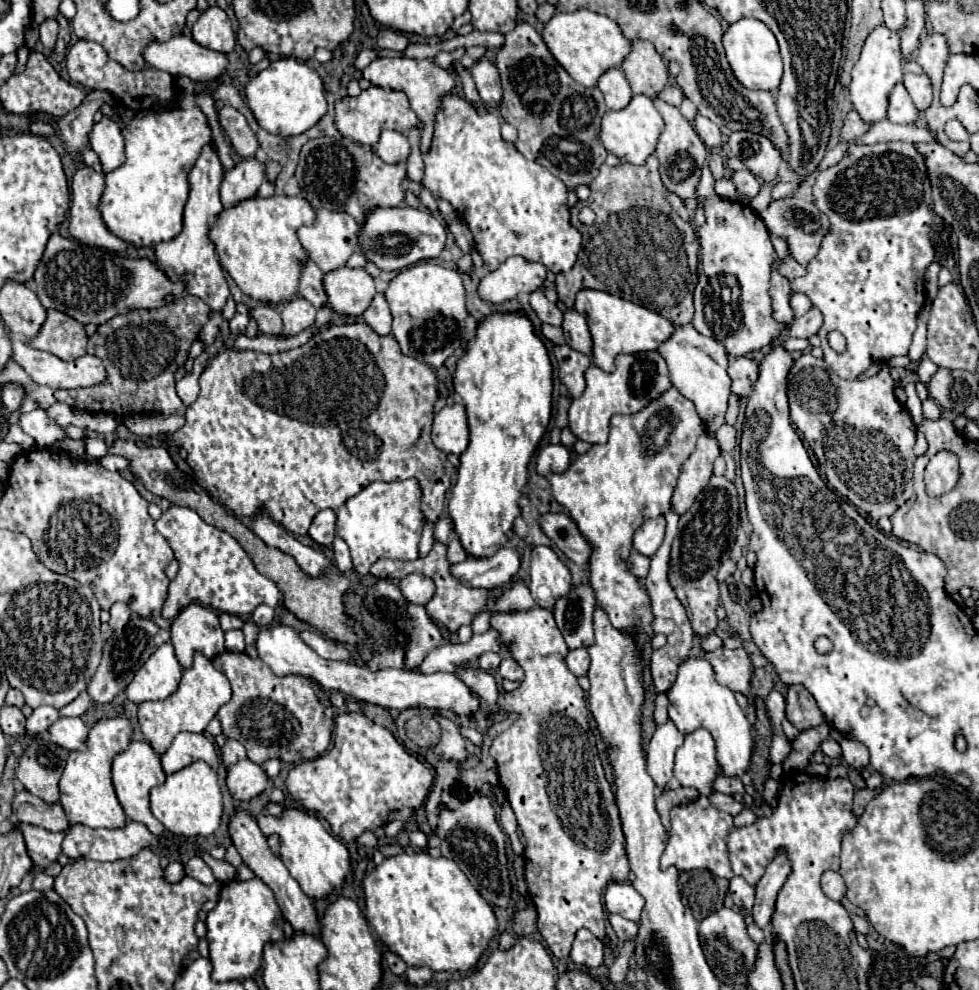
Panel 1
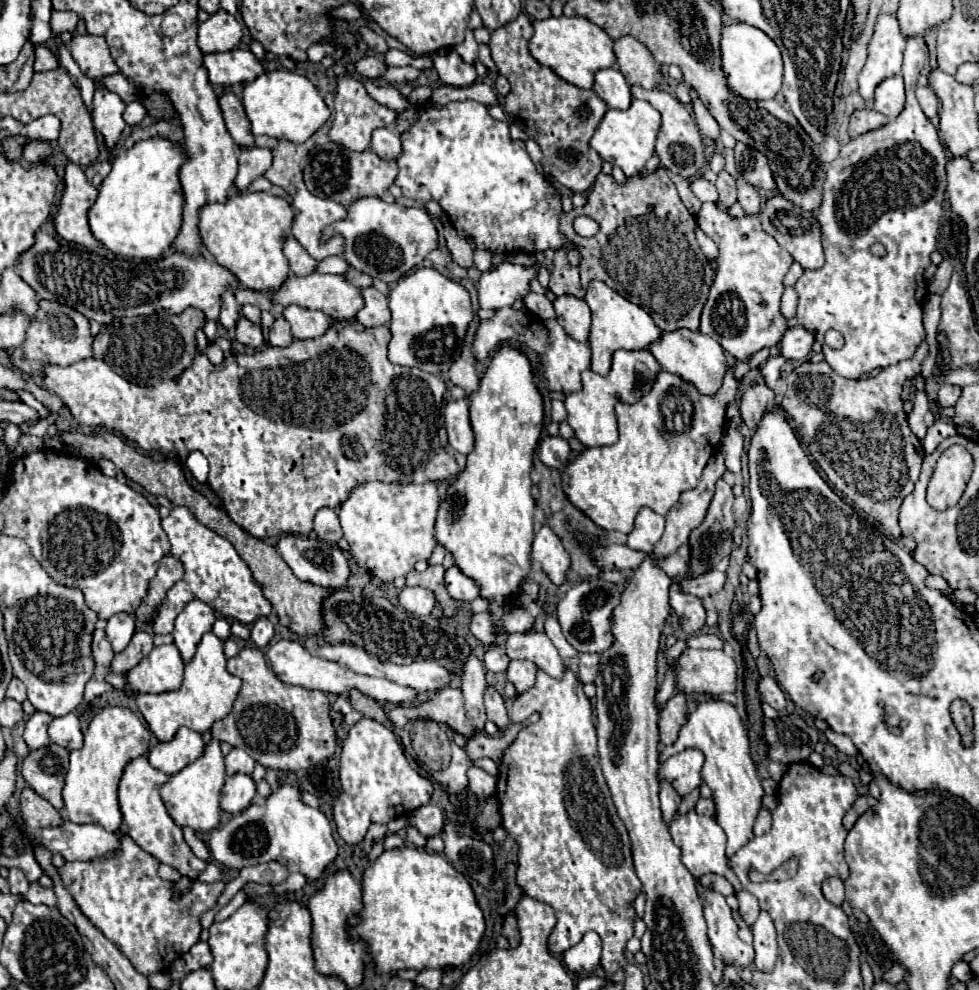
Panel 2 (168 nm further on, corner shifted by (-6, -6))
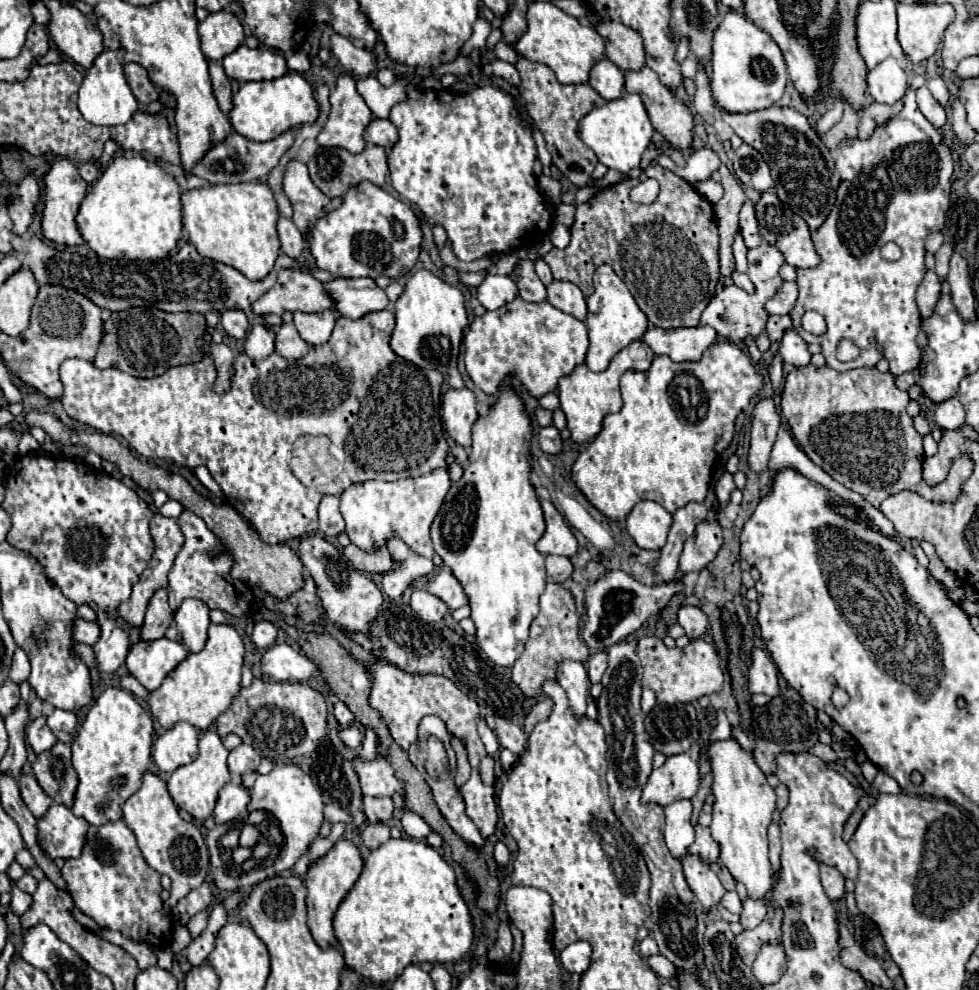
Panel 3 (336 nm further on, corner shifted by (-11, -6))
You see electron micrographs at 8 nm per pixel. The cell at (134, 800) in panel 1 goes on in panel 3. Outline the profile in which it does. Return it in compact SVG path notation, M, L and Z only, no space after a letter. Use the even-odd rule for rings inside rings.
M149 771L143 777L141 789L125 801L123 817L125 817L125 823L129 825L129 829L135 833L135 839L137 839L137 845L143 853L145 863L149 867L153 867L155 871L169 875L173 881L171 895L163 903L165 913L171 917L177 901L181 897L185 897L191 889L199 887L207 879L209 851L207 851L207 845L203 841L203 835L193 823L187 823L179 817L177 807L175 807L171 795L167 791L165 781L161 777L149 773Z

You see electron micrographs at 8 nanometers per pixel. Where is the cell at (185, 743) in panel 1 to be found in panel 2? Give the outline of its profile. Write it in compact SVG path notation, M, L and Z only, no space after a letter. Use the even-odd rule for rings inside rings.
M180 727L176 737L168 743L158 743L150 755L148 761L152 767L164 771L166 775L176 775L190 763L194 763L204 753L204 739L200 733Z

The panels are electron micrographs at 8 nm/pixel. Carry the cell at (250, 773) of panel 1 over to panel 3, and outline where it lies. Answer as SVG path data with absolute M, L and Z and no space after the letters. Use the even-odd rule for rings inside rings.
M227 783L217 797L215 809L213 809L213 817L215 823L227 823L235 817L239 817L249 803L249 793L247 789L241 787L241 783Z

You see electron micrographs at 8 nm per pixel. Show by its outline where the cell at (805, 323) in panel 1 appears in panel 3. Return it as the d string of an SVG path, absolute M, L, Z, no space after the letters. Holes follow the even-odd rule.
M787 331L779 343L779 351L785 363L791 363L793 367L805 367L811 361L811 353L807 351L807 343L795 333Z

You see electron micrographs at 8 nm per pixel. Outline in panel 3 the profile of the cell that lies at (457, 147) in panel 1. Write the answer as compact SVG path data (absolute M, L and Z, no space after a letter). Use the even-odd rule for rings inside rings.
M407 85L405 99L391 107L389 121L399 129L399 141L391 147L387 157L393 189L415 203L431 225L445 227L451 251L461 261L475 261L531 245L551 227L551 209L541 197L533 175L533 163L537 159L533 133L511 95L503 89L485 85L465 95L451 95L447 91Z

